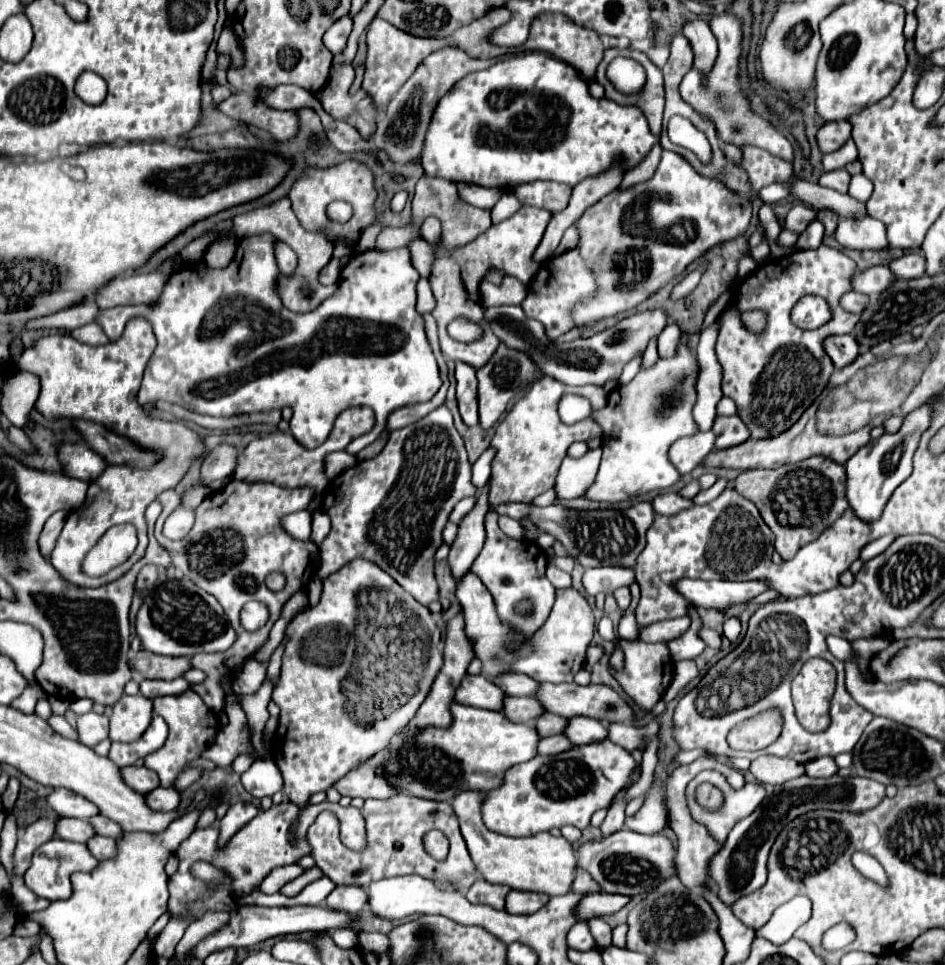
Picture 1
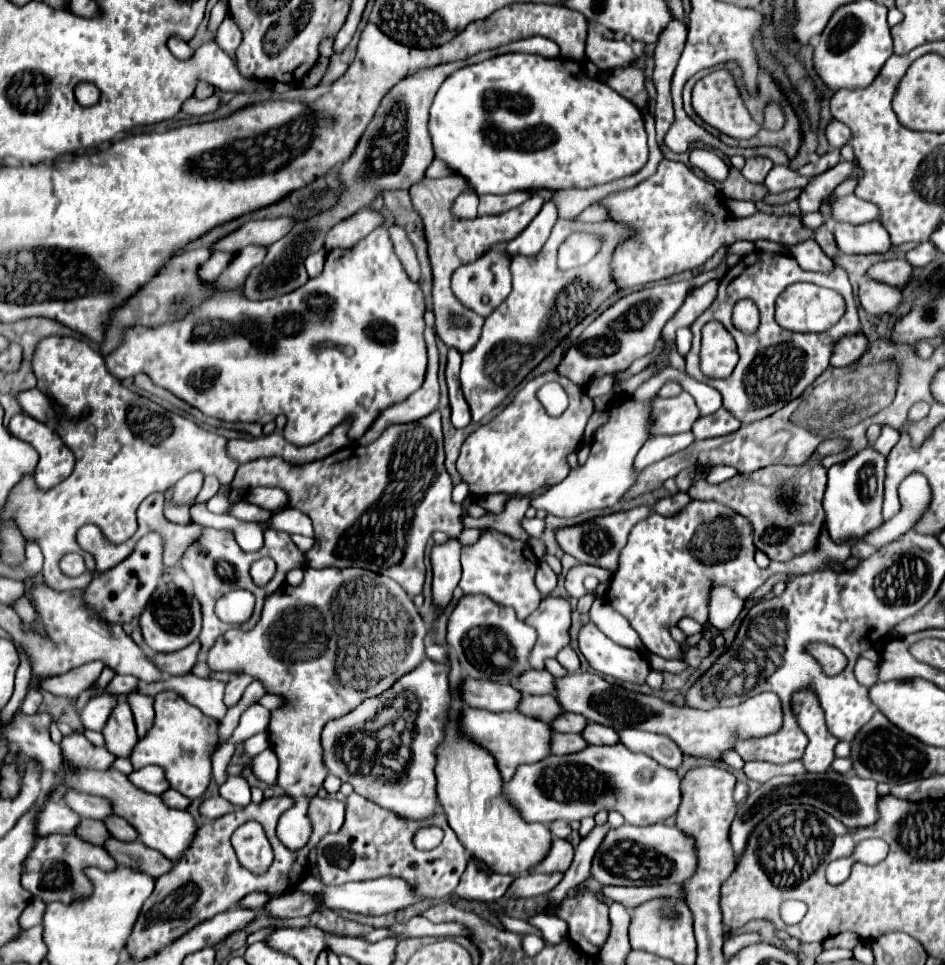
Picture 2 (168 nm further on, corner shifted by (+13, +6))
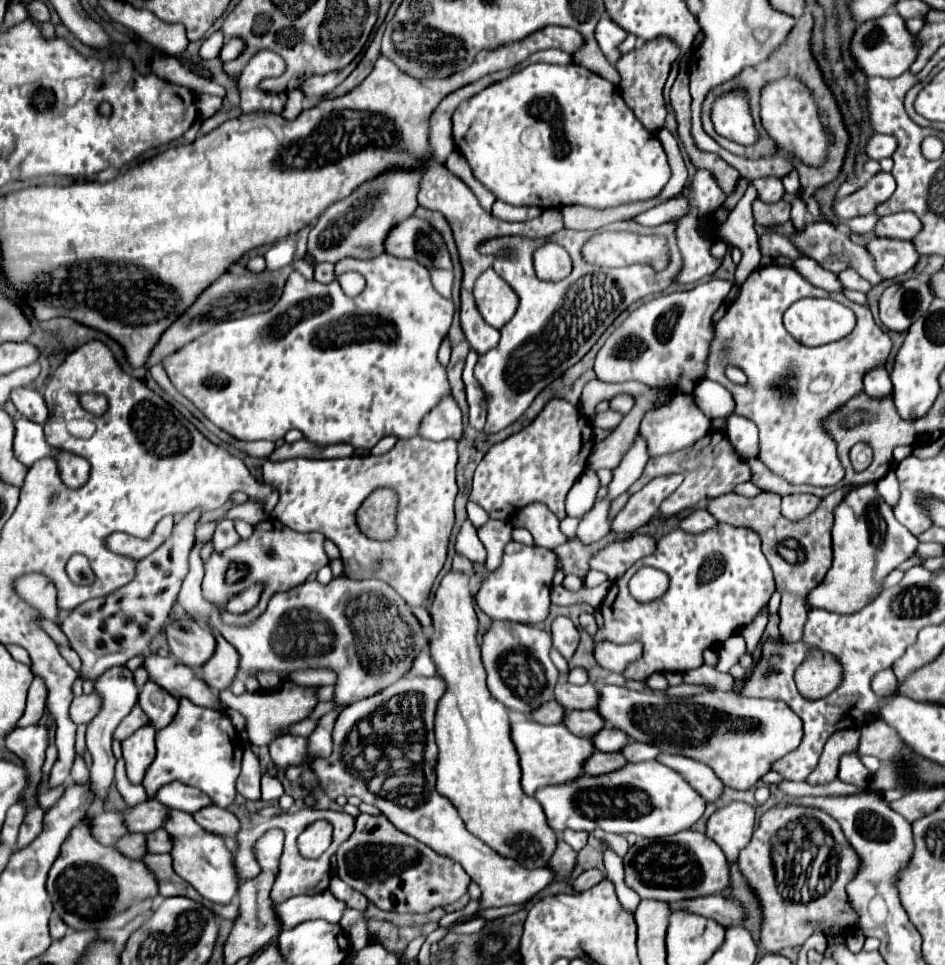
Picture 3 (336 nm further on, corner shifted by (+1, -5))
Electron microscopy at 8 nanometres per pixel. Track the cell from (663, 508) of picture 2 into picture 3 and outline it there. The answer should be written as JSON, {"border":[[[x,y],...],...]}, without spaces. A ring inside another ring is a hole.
{"border":[[[692,511],[686,519],[682,519],[680,529],[686,533],[704,533],[718,525],[718,521],[708,511]]]}

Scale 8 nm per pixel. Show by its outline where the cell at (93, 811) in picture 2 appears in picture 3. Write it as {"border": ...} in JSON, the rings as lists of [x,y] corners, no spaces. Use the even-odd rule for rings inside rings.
{"border":[[[144,801],[122,813],[126,815],[126,825],[132,833],[150,833],[166,825],[170,807],[166,807],[164,803],[156,803],[156,801]]]}

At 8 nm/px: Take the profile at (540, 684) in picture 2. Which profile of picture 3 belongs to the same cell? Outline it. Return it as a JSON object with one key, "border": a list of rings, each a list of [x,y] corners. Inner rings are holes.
{"border":[[[564,679],[556,685],[556,699],[570,711],[574,709],[596,709],[598,707],[598,689],[592,683],[586,683],[582,687],[570,685]]]}

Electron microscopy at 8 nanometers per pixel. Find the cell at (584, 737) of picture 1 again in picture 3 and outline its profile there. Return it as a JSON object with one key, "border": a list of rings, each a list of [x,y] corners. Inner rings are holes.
{"border":[[[632,741],[632,743],[628,743],[628,745],[624,747],[622,755],[624,755],[630,763],[640,763],[640,761],[654,761],[654,759],[658,759],[660,751],[658,751],[658,747],[654,747],[654,745]]]}

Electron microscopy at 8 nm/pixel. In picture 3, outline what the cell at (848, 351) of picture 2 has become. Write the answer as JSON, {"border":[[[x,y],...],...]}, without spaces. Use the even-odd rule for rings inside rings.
{"border":[[[880,367],[880,369],[866,373],[864,391],[868,397],[874,397],[874,399],[884,399],[884,397],[892,395],[892,383],[890,383],[888,371],[884,367]]]}

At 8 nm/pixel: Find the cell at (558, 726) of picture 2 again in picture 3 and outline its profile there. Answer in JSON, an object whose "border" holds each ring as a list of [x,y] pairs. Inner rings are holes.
{"border":[[[606,727],[598,735],[592,737],[592,743],[598,751],[620,753],[622,747],[626,747],[626,743],[628,743],[628,735],[624,731],[618,731],[616,727]]]}

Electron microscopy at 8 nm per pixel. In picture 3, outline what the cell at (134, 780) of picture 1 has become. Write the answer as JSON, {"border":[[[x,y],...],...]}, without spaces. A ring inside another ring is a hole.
{"border":[[[182,783],[164,785],[156,793],[156,799],[160,803],[168,805],[170,809],[174,807],[174,809],[180,809],[180,811],[186,811],[186,813],[196,813],[202,807],[212,805],[212,799],[202,795],[202,791],[196,791],[194,787],[188,787],[188,785],[182,785]]]}

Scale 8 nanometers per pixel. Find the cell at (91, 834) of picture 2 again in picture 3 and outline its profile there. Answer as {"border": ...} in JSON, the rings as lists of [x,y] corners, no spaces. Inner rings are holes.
{"border":[[[142,833],[124,835],[124,837],[116,843],[116,849],[118,849],[120,853],[124,853],[126,857],[130,857],[130,859],[144,859],[144,855],[148,853],[148,851],[146,851],[146,835],[142,835]]]}

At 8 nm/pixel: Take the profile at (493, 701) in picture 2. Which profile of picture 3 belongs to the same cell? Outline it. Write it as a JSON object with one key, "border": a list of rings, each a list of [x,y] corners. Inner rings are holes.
{"border":[[[550,701],[546,705],[542,705],[538,711],[534,711],[530,715],[532,721],[538,721],[538,723],[562,723],[564,717],[566,717],[566,709],[558,703],[558,701]]]}

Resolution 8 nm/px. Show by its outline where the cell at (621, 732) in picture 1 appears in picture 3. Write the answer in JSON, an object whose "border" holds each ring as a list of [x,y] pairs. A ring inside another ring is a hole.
{"border":[[[660,755],[660,763],[666,763],[674,771],[678,771],[706,801],[714,803],[720,799],[724,783],[714,775],[714,771],[702,763],[694,763],[684,755]]]}

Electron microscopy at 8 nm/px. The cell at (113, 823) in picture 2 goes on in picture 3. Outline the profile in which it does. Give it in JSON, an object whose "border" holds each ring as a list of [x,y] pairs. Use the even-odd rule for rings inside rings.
{"border":[[[164,829],[154,831],[148,835],[148,851],[150,853],[170,853],[172,851],[172,837]]]}

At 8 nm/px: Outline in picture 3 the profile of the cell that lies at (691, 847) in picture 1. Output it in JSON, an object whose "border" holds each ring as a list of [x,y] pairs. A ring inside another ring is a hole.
{"border":[[[730,803],[718,809],[708,819],[706,835],[714,839],[728,857],[728,863],[734,863],[738,853],[750,843],[754,831],[754,807],[746,803]]]}

